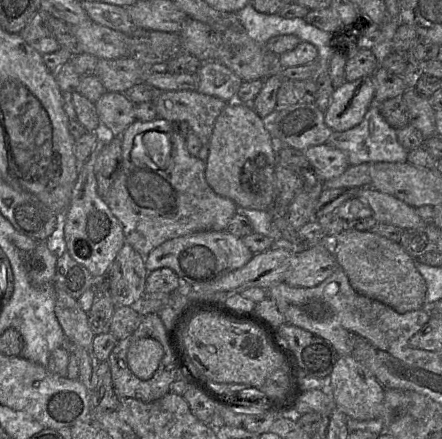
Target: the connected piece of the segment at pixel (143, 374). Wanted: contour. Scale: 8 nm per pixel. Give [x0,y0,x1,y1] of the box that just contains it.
[128,337,163,380]

